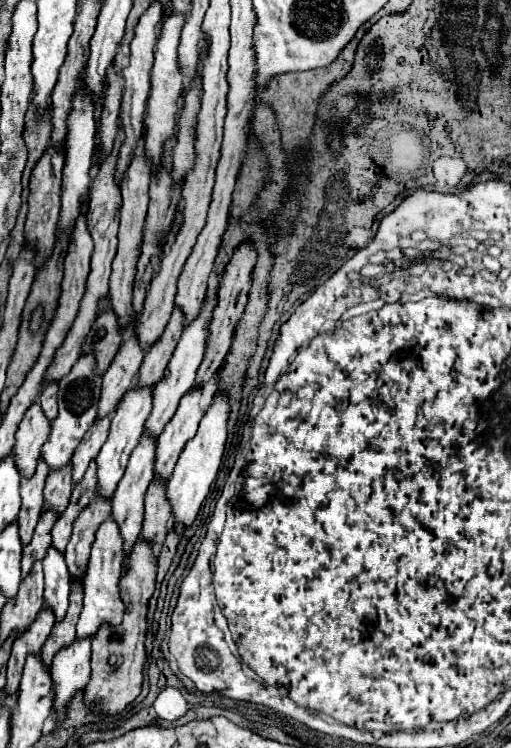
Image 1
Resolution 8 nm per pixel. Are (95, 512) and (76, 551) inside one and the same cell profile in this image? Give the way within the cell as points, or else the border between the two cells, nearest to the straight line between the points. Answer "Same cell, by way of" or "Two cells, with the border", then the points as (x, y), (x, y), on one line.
Same cell, by way of (95, 520)

